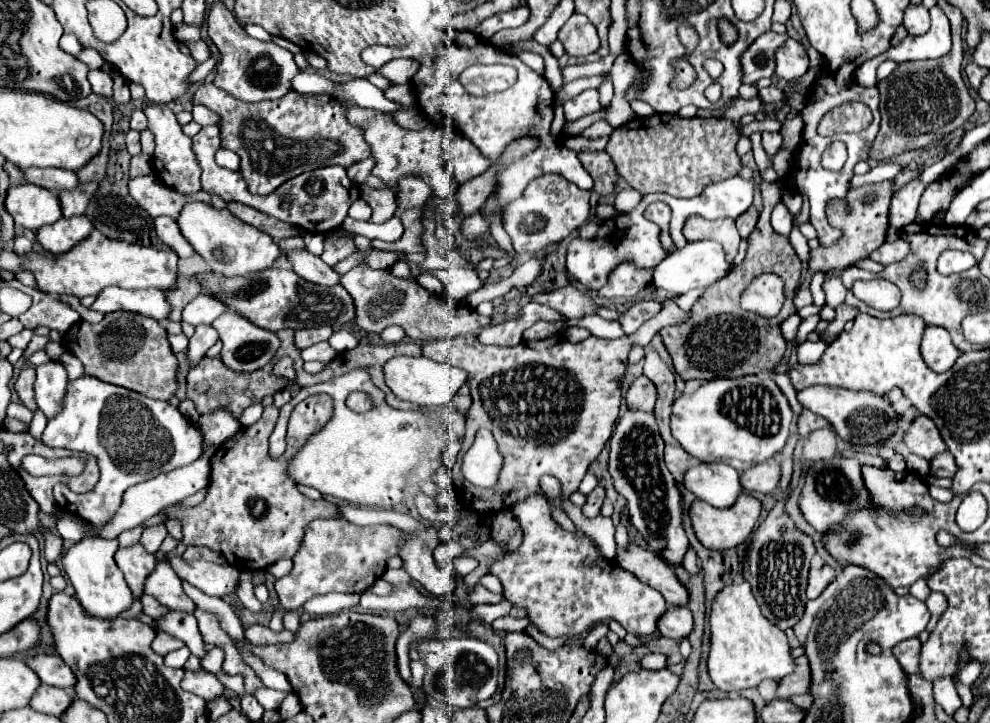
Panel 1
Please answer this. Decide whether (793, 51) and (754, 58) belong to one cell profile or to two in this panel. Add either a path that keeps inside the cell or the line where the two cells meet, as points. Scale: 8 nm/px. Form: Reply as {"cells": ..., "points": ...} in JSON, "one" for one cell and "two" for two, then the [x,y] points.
{"cells":"two","points":[[775,78],[776,52],[779,51],[779,49],[783,47],[785,43],[787,43],[789,37]]}

